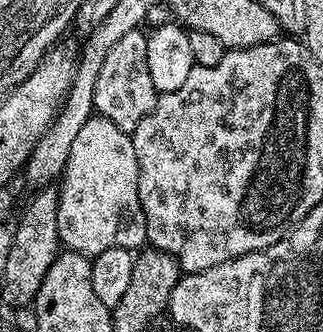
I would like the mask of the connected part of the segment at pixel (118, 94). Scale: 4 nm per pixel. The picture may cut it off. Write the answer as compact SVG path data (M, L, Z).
M142 29L128 31L108 51L104 64L100 66L100 75L96 79L94 92L94 112L99 117L106 117L116 127L126 133L133 134L136 123L144 119L152 111L158 101L158 90L153 86L151 72L148 67L147 34Z

